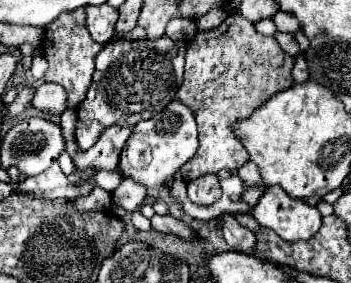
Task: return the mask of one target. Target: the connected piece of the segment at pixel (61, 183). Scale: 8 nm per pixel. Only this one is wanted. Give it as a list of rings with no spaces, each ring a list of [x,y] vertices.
[[[54,161],[44,173],[36,175],[36,177],[26,177],[18,189],[22,195],[32,195],[32,197],[48,197],[48,199],[78,199],[78,197],[88,197],[92,193],[92,189],[96,187],[94,181],[84,183],[82,187],[70,185],[68,177],[62,173],[60,165]]]

